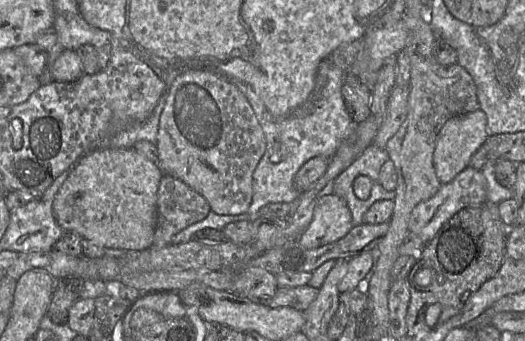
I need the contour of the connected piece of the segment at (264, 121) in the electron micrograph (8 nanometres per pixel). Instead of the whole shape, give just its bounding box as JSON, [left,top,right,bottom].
[226,58,355,216]

